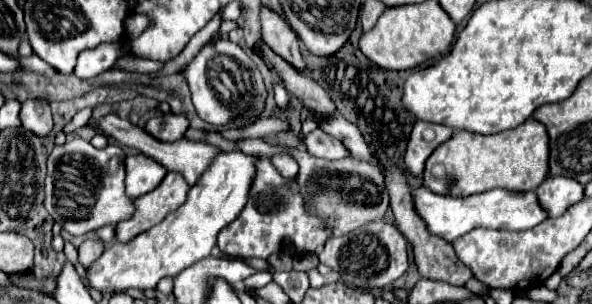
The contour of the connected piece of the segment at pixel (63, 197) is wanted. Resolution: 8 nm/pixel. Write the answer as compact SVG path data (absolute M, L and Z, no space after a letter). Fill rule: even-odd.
M70 140L64 146L54 146L48 156L48 174L46 174L46 210L50 216L62 224L72 236L90 234L102 226L118 224L132 218L134 200L126 196L124 188L124 150L118 144L108 144L98 150L86 140Z

